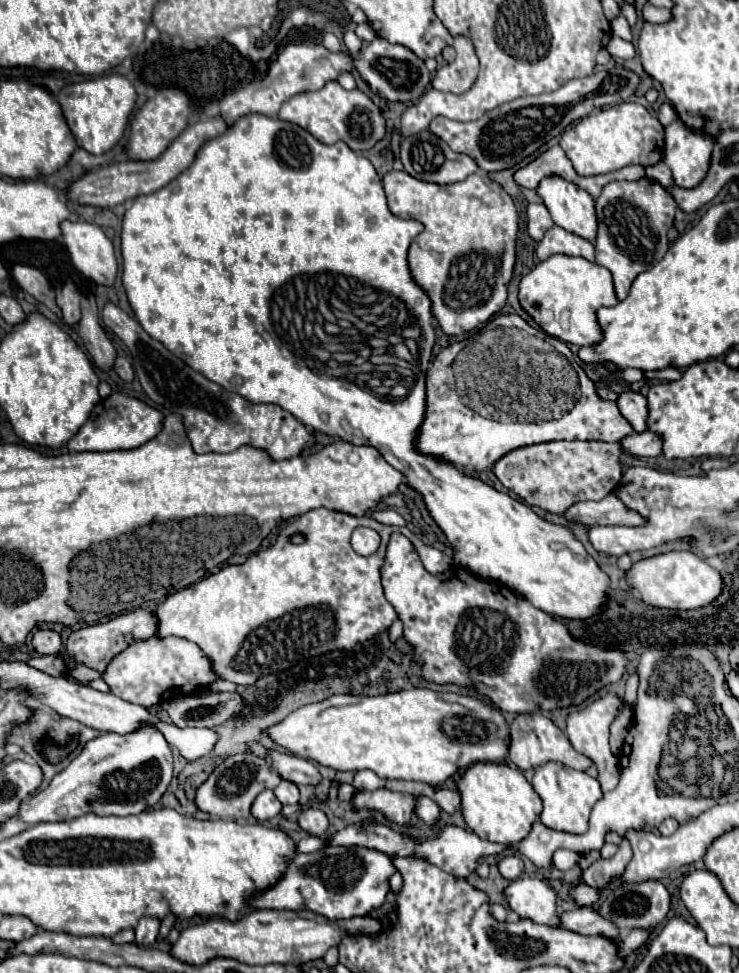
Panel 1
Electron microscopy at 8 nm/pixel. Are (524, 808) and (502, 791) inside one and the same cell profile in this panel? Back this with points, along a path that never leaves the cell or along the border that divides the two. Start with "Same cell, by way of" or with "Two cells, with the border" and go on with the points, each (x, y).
Same cell, by way of (527, 807)

